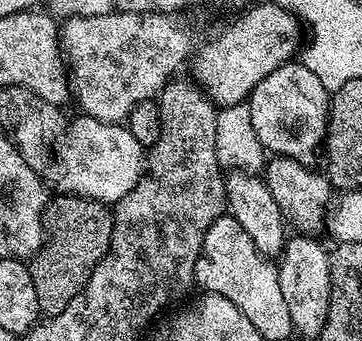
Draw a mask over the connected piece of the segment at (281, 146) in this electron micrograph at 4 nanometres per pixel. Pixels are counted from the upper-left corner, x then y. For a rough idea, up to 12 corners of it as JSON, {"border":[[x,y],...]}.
{"border":[[304,63],[278,66],[246,101],[261,146],[311,165],[330,93]]}

